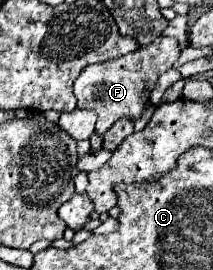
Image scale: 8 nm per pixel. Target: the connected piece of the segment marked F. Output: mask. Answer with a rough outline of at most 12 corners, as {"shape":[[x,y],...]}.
{"shape":[[163,36],[87,66],[77,108],[99,116],[95,134],[139,120],[159,76],[181,50]]}

